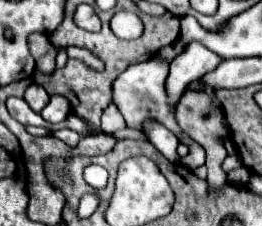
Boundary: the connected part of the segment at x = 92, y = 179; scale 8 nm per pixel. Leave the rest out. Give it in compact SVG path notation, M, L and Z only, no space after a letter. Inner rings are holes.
M91 164L84 169L85 181L94 189L102 189L108 181L108 172L97 164Z

